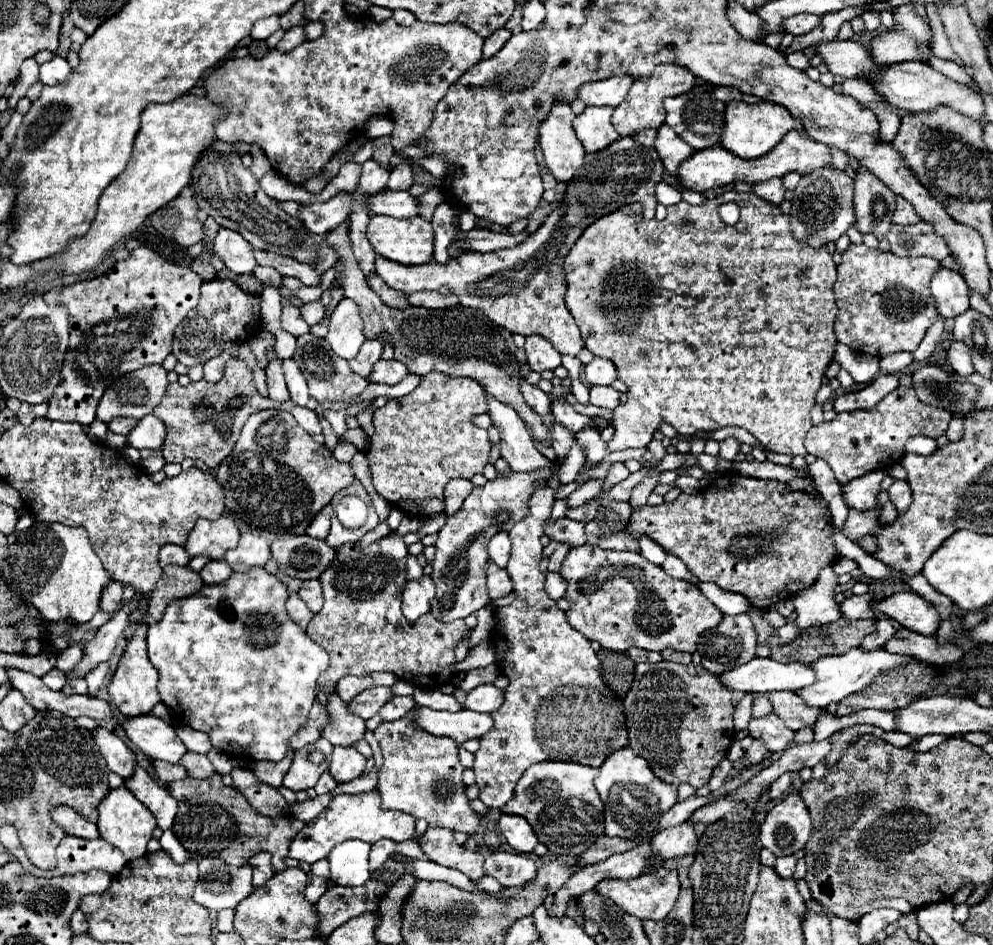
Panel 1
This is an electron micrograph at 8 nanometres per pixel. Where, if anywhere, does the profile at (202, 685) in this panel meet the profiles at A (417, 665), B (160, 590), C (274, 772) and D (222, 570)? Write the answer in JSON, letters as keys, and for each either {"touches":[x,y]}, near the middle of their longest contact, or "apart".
{"A":{"touches":[320,647]},"B":{"touches":[174,600]},"C":{"touches":[272,760]},"D":{"touches":[219,583]}}

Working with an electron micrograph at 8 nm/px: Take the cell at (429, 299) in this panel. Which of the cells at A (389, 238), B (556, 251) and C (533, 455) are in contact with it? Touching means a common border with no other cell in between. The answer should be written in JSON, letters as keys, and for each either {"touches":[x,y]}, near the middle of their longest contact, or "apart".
{"A":"apart","B":{"touches":[423,290]},"C":"apart"}

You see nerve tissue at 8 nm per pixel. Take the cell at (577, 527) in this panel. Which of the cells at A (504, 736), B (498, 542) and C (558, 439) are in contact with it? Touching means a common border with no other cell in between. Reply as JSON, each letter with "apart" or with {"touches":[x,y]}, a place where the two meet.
{"A":{"touches":[543,525]},"B":"apart","C":"apart"}

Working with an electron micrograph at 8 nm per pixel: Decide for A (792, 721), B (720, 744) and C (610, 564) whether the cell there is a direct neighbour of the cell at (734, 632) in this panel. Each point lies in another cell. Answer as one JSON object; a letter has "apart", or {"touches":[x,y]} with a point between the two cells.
{"A":"apart","B":{"touches":[708,670]},"C":{"touches":[707,631]}}

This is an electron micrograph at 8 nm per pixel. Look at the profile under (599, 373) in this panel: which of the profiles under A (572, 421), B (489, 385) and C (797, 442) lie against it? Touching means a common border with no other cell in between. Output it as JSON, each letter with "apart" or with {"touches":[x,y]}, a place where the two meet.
{"A":"apart","B":"apart","C":{"touches":[611,362]}}

